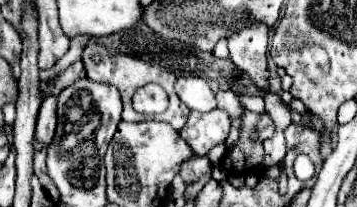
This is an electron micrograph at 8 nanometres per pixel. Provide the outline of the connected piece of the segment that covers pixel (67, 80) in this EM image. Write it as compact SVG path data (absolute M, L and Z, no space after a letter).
M75 62L75 64L71 64L59 78L55 78L55 82L53 84L47 84L47 82L41 82L41 92L43 92L43 96L49 96L49 94L53 94L53 96L57 96L63 88L67 88L67 86L71 86L75 80L79 80L79 78L85 78L85 72L83 72L83 62Z

